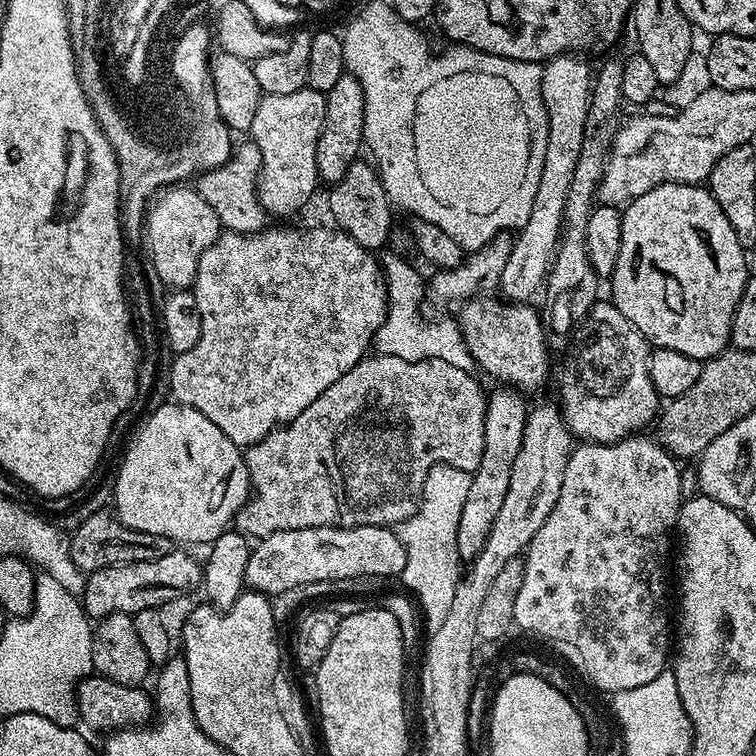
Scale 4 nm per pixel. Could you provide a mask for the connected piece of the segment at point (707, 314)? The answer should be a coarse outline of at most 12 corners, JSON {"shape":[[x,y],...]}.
{"shape":[[700,184],[623,209],[611,303],[649,345],[729,347],[746,249]]}

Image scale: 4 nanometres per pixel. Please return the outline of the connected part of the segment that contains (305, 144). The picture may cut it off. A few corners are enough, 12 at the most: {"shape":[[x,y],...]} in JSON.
{"shape":[[325,93],[261,95],[250,139],[284,160],[284,208],[316,192]]}

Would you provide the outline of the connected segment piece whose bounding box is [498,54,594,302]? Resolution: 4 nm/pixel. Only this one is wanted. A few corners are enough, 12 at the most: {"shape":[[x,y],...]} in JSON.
{"shape":[[543,65],[546,158],[530,218],[498,288],[528,302],[545,287],[564,226],[593,69]]}

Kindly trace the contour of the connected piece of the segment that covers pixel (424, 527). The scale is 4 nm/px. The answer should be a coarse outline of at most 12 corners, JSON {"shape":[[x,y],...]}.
{"shape":[[426,474],[415,514],[394,528],[402,581],[429,629],[442,626],[462,575],[454,529],[472,477]]}

